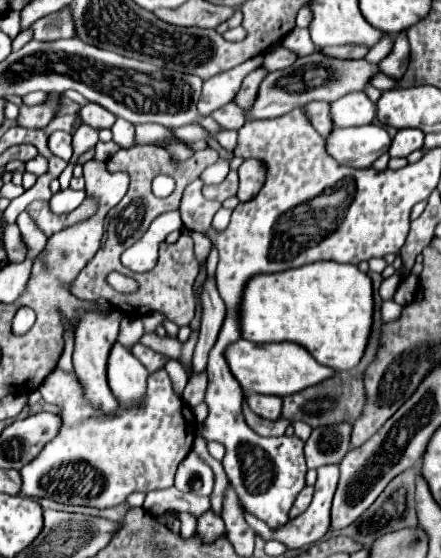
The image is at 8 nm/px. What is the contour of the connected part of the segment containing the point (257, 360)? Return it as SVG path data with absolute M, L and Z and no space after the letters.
M239 339L225 349L225 361L233 373L233 377L239 381L245 393L263 393L263 395L293 395L309 385L317 385L333 375L333 369L319 365L301 349L301 345L295 343L269 343L269 345L257 345L245 339Z

